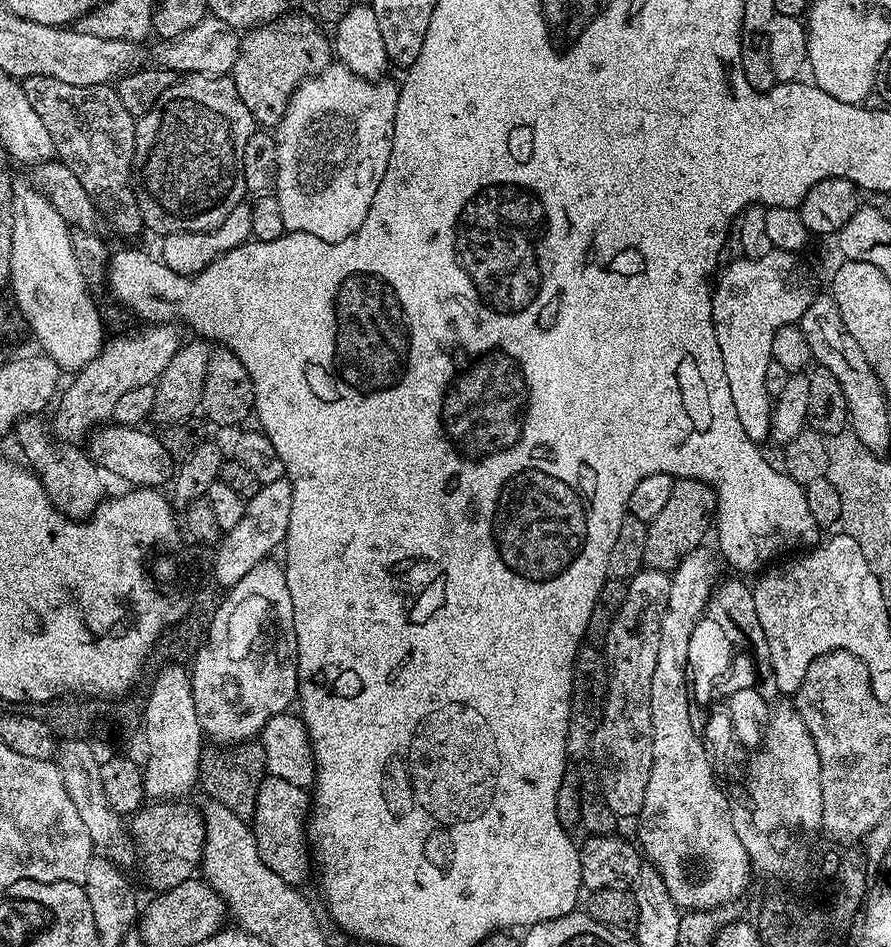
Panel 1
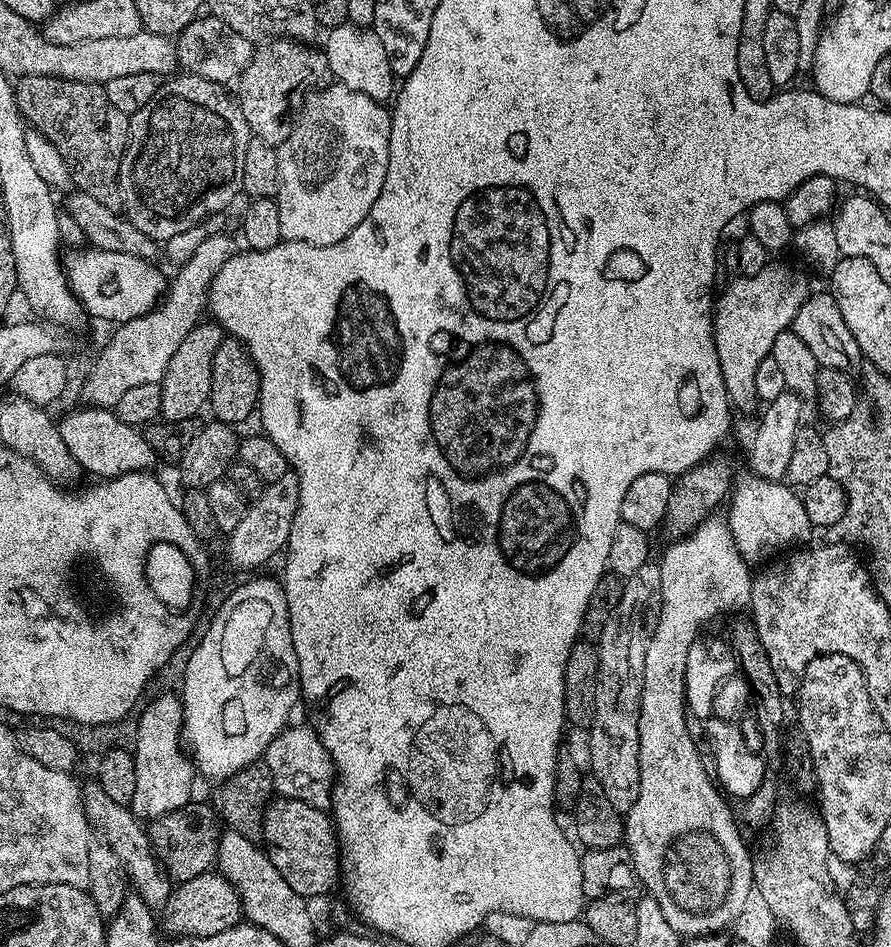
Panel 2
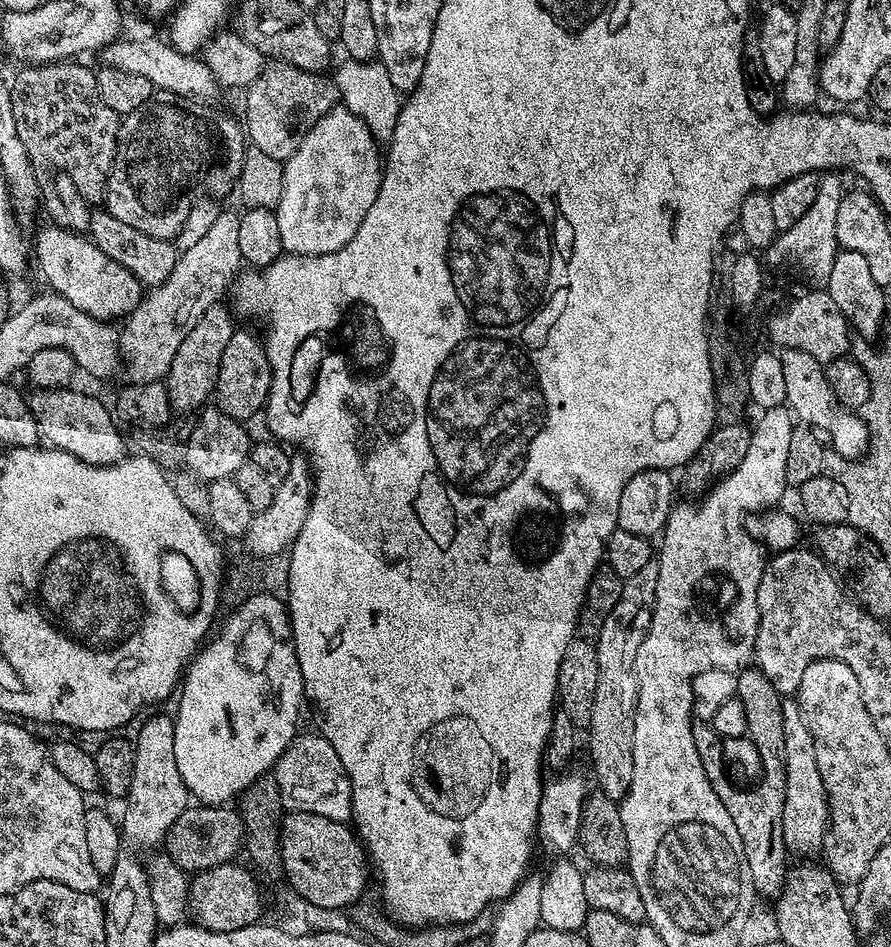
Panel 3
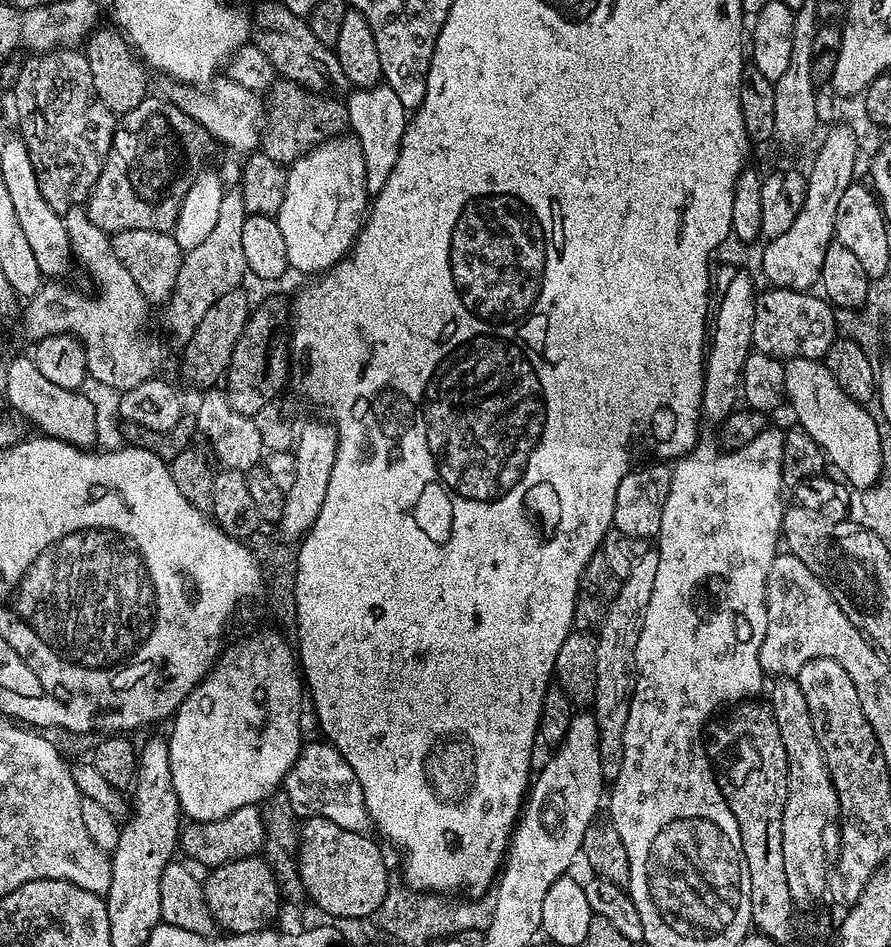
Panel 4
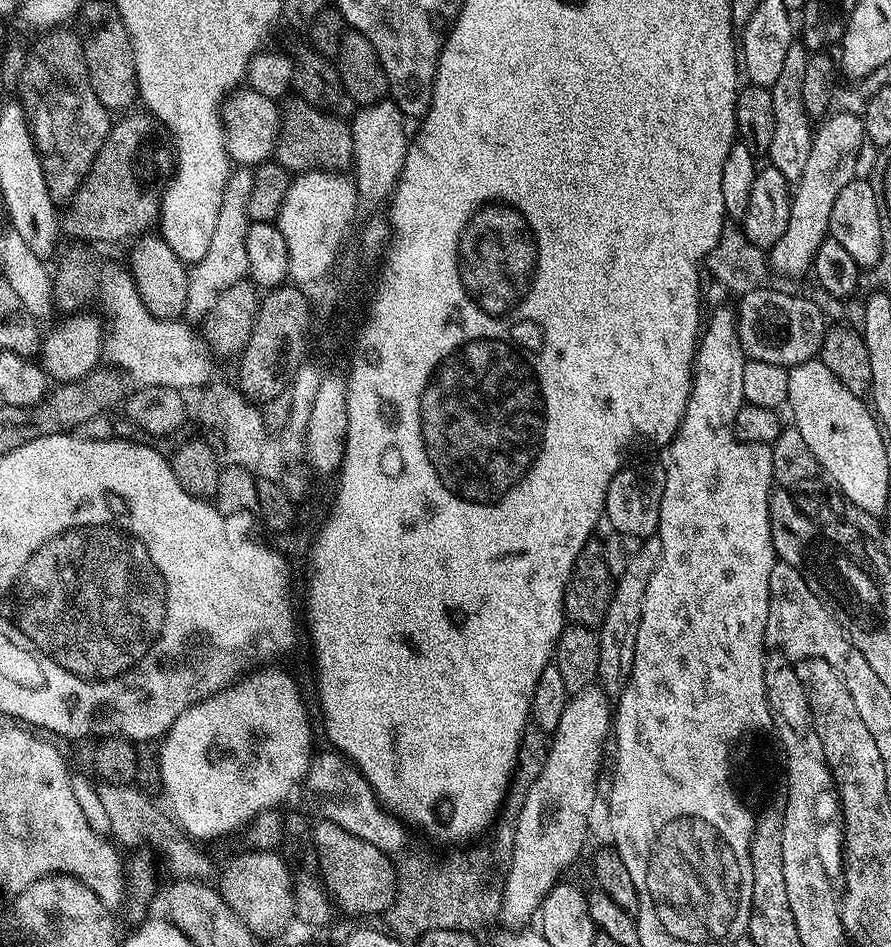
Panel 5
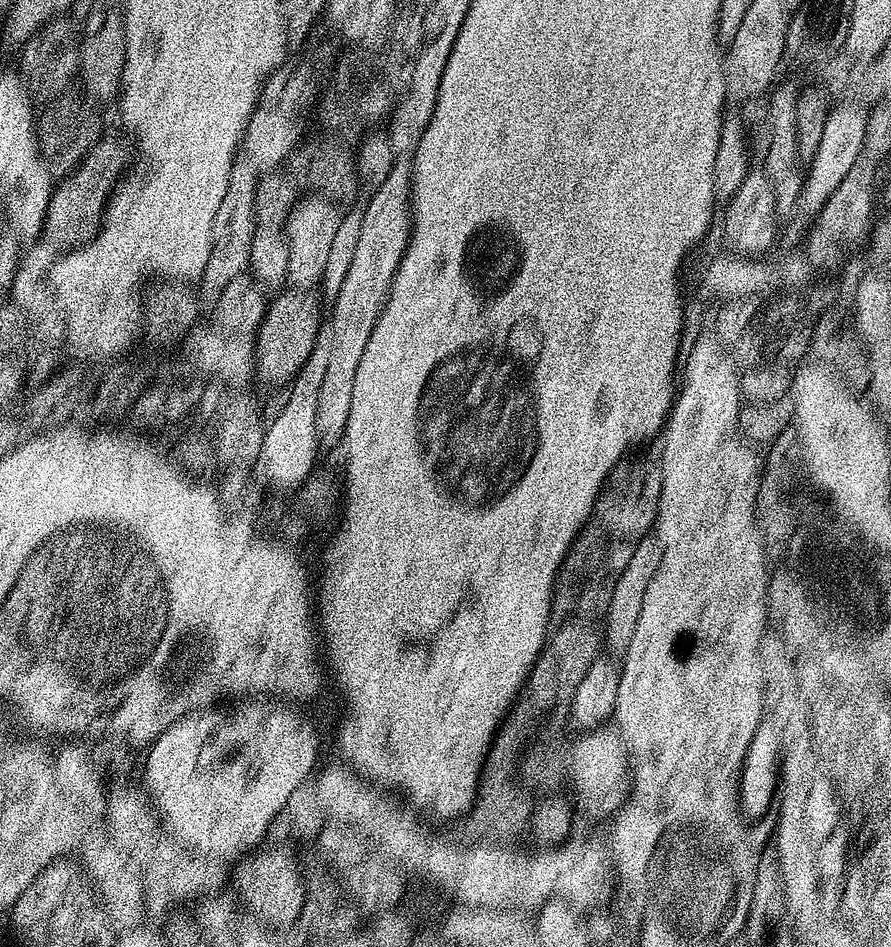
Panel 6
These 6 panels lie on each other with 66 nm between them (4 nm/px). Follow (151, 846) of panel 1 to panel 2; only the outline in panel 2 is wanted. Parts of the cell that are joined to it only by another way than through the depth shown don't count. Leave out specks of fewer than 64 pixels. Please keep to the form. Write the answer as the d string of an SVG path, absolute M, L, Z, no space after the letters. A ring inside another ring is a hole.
M190 802L179 812L171 812L147 825L152 848L169 880L179 882L198 878L198 874L213 871L222 835L222 821L213 805Z

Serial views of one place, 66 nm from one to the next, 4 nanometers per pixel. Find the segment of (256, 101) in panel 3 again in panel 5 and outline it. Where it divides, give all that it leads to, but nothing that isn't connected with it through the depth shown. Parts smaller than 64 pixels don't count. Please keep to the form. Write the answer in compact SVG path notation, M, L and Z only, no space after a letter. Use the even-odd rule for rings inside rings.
M292 98L287 101L288 105L283 105L282 115L280 117L280 138L276 141L276 150L274 153L274 160L277 164L285 169L289 174L299 174L302 172L315 172L317 170L323 170L326 172L344 172L345 170L353 167L352 155L354 154L354 142L351 141L351 126L347 119L339 116L332 116L328 112L323 112L321 108L315 108L312 104L307 104L304 100L299 98Z

